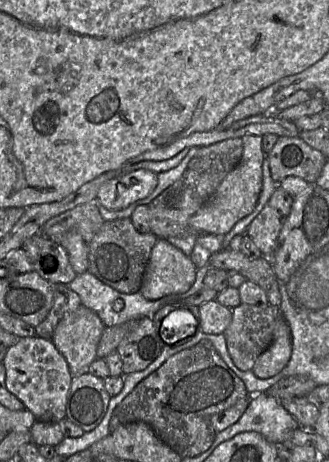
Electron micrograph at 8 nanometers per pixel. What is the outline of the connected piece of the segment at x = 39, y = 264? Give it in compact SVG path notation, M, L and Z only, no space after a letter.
M42 234L27 238L21 246L33 271L54 284L68 284L77 275L73 270L66 250Z

